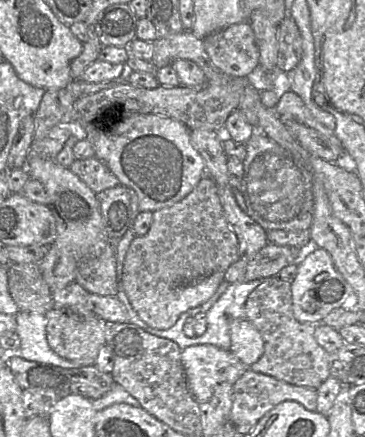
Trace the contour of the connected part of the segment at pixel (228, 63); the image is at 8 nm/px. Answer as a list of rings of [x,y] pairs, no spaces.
[[[248,21],[216,31],[202,41],[212,64],[226,75],[246,78],[259,66],[259,50]]]

